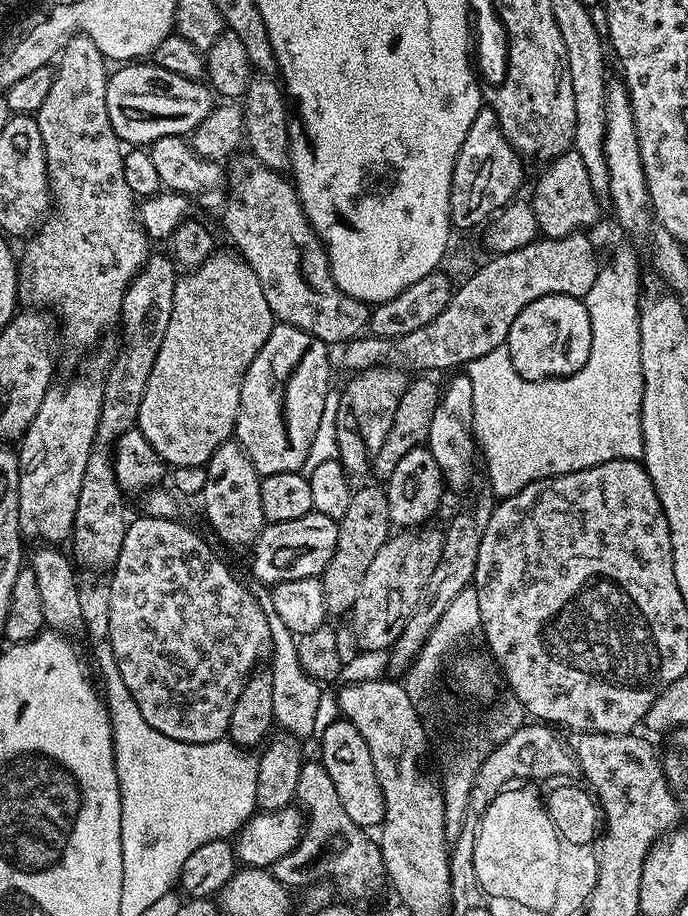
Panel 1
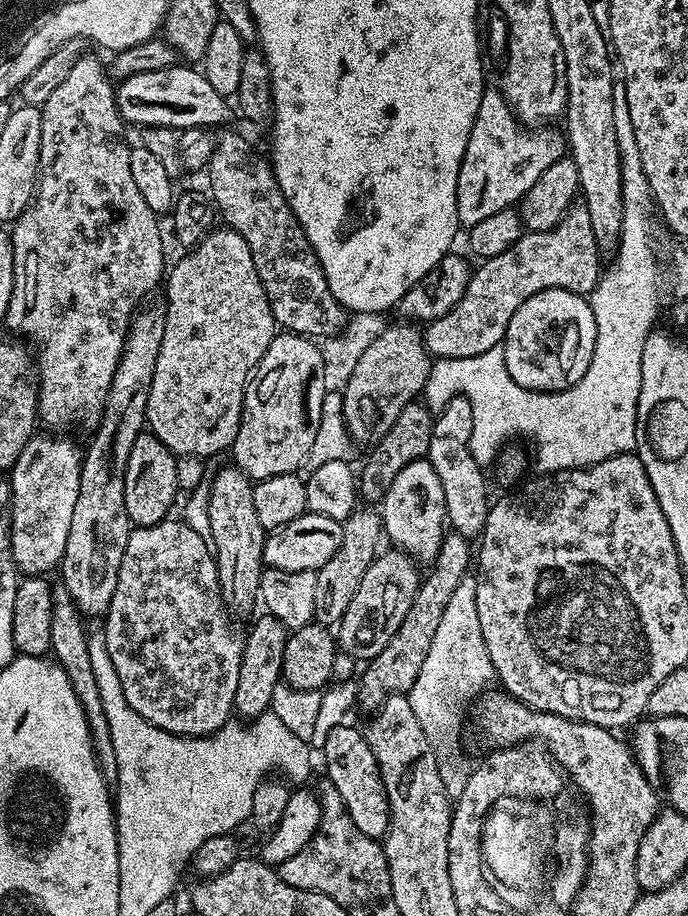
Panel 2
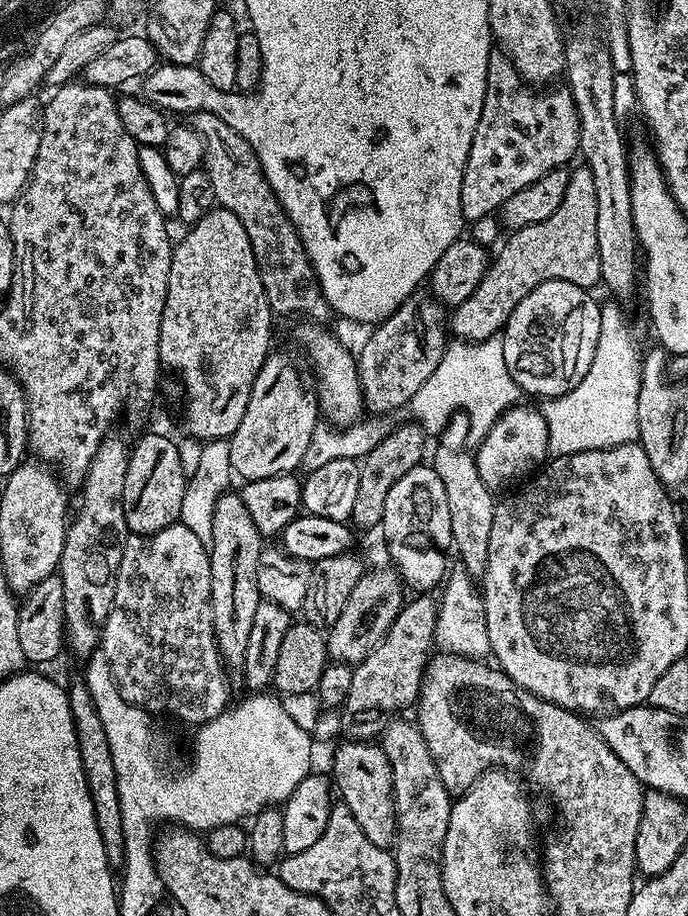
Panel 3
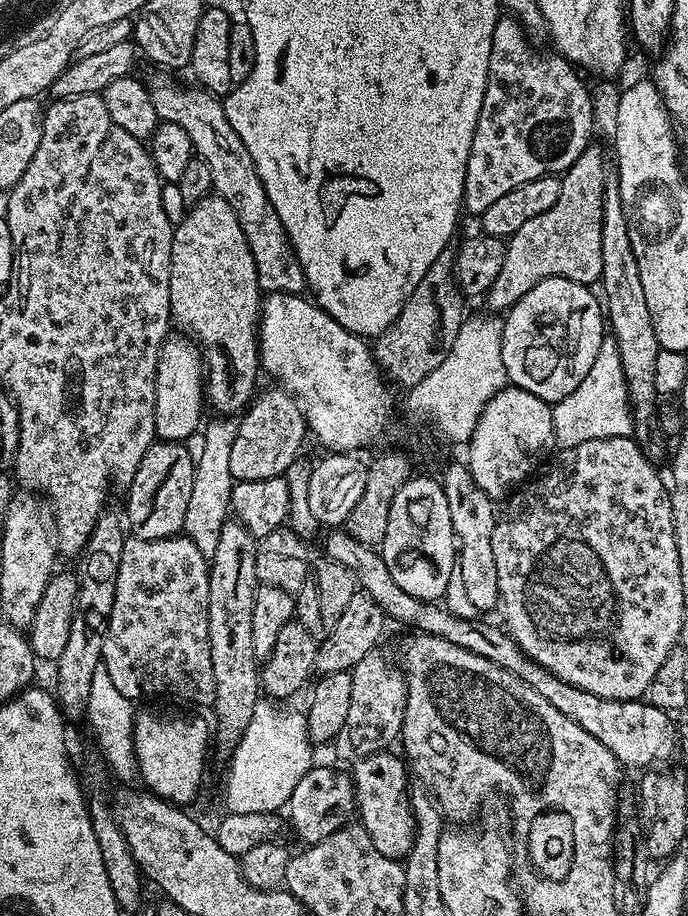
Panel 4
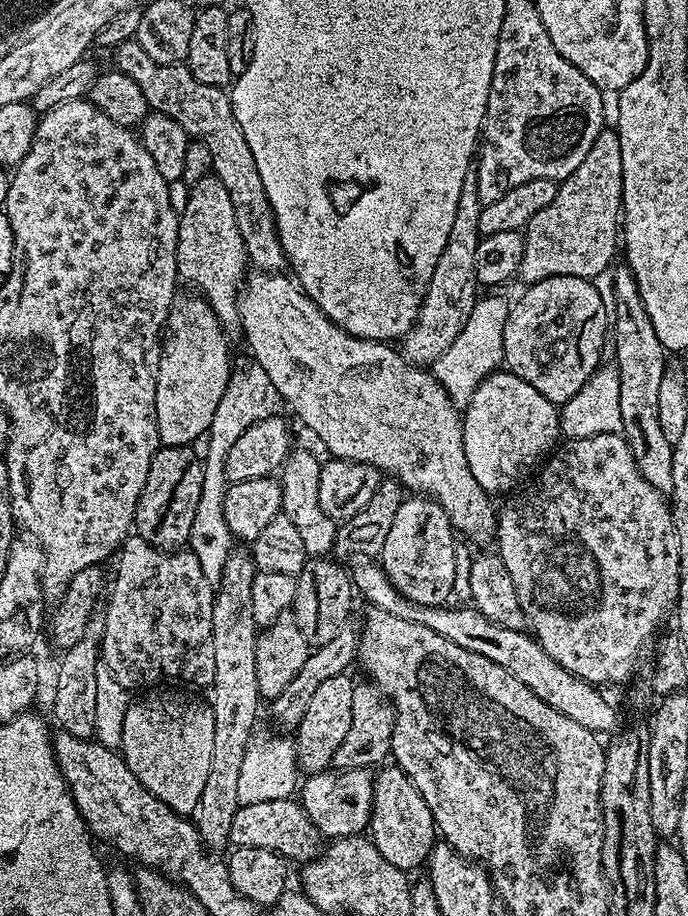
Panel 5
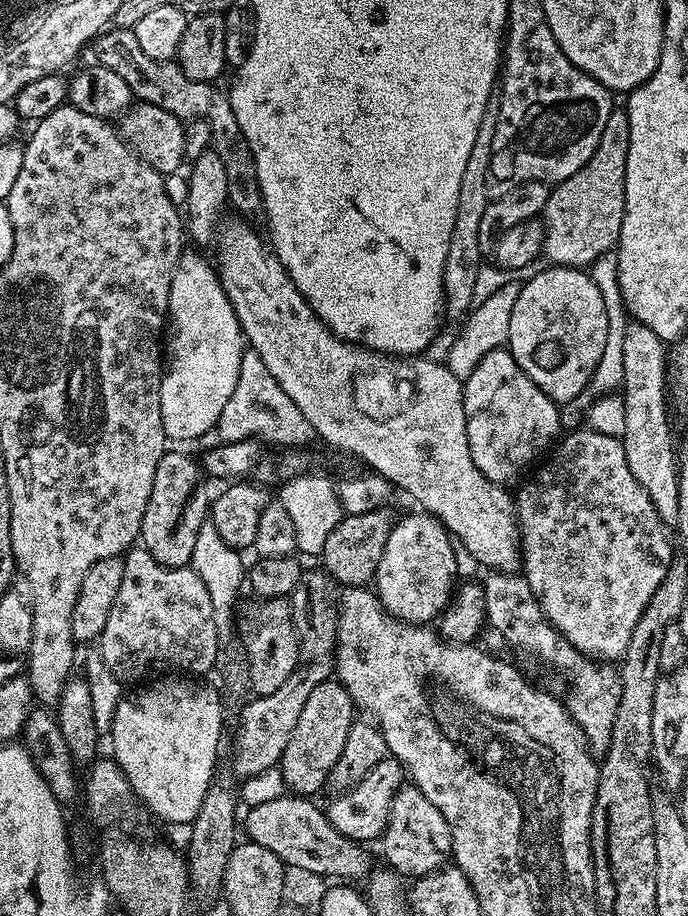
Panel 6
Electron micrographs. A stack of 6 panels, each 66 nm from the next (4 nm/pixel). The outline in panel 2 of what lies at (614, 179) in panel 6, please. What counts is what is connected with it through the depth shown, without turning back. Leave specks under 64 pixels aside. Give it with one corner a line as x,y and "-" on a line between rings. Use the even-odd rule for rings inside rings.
573,206
569,208
563,218
558,222
558,226
554,226
550,230
545,232
529,232
525,231
522,236
518,238
516,242
504,253
498,254
496,257
490,257
485,259
478,267
473,271
470,282
466,286
466,294
462,294
462,298
458,298
458,302
452,307
445,316
439,316
438,319
431,321
423,329
424,345
431,352
433,357
445,360
446,358
470,358
474,354
486,354
486,350
491,348
501,347
504,343
504,335
508,329
508,323
510,318
514,318
514,310
518,310
518,306
522,306
522,302
526,302
526,298
534,298
534,294
538,294
542,290
550,290
551,288
557,288
558,290
570,290
571,292
577,292
579,296
587,297
591,292
596,289
596,283
600,281
602,275
602,263
600,264
600,255
602,255
602,249
598,241
594,238
594,225
590,222
590,210
585,206

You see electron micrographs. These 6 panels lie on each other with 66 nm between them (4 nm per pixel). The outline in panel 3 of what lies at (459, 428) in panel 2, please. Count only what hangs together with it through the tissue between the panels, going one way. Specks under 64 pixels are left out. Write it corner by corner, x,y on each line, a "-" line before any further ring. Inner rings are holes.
456,412
440,433
438,446
434,452
432,467
446,491
453,549
457,550
460,566
473,578
483,577
488,557
488,535
490,526
494,526
494,510
498,500
494,492
487,488
478,474
475,455
468,448
469,416
464,412

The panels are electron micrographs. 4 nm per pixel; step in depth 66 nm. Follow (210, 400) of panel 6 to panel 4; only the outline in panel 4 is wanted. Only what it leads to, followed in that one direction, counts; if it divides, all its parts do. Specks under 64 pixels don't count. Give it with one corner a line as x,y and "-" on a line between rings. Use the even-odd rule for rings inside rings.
169,335
160,347
156,367
156,435
161,441
185,441
188,435
194,434
201,427
204,408
206,412
206,363
200,357
201,349
195,339
184,336

